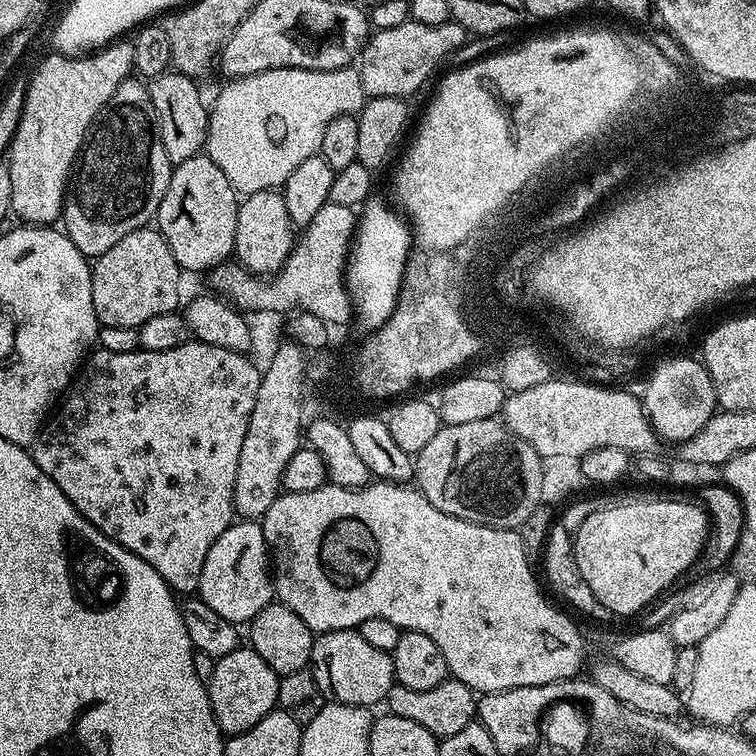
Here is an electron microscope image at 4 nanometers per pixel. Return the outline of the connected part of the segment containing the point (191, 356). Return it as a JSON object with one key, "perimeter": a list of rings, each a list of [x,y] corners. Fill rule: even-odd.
{"perimeter":[[[185,342],[174,346],[174,350],[158,350],[146,352],[137,350],[118,354],[96,350],[87,357],[82,371],[75,377],[66,395],[59,401],[58,407],[49,415],[45,425],[40,429],[36,440],[30,446],[34,462],[40,472],[46,474],[66,494],[70,503],[78,509],[85,520],[106,538],[118,542],[126,550],[130,550],[142,562],[150,562],[154,570],[168,583],[173,593],[195,593],[200,586],[202,566],[206,562],[206,554],[210,546],[214,546],[223,532],[234,523],[234,482],[238,474],[238,458],[242,454],[242,442],[246,438],[246,426],[250,422],[250,414],[254,410],[254,402],[258,398],[261,369],[255,368],[248,361],[249,357],[242,352],[224,350],[222,346]]]}

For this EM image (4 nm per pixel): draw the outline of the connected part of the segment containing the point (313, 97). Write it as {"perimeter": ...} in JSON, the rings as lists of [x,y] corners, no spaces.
{"perimeter":[[[352,66],[338,70],[266,70],[262,74],[232,78],[227,83],[210,104],[206,154],[240,194],[279,189],[301,162],[319,153],[323,134],[332,119],[359,113],[366,103],[359,71]]]}

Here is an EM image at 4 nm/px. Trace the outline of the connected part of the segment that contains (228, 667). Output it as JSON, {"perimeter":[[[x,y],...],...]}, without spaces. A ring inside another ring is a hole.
{"perimeter":[[[250,646],[238,647],[215,661],[213,676],[207,680],[206,687],[214,718],[225,737],[237,736],[250,730],[250,726],[258,726],[258,722],[277,707],[279,685],[280,677]]]}

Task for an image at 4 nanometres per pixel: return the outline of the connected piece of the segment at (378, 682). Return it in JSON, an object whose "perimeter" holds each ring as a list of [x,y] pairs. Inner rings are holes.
{"perimeter":[[[347,628],[337,632],[321,632],[312,641],[310,671],[318,682],[320,692],[331,703],[353,704],[368,708],[387,701],[388,691],[396,683],[394,662],[389,653],[369,646],[358,630]]]}

